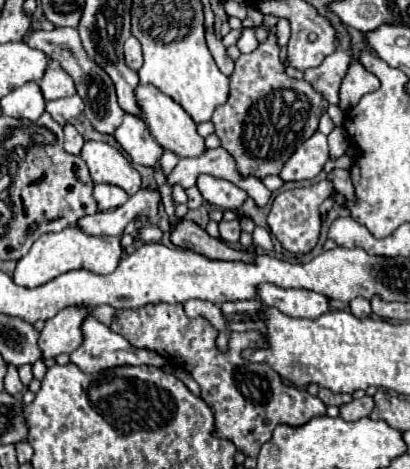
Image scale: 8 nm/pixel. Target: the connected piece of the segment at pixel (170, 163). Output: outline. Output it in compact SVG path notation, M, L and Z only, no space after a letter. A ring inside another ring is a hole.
M165 150L163 156L161 156L161 160L159 160L159 164L161 164L161 168L163 168L163 172L165 172L167 176L169 176L171 170L177 166L177 162L179 162L179 156L177 156L177 154L171 154L169 150Z

